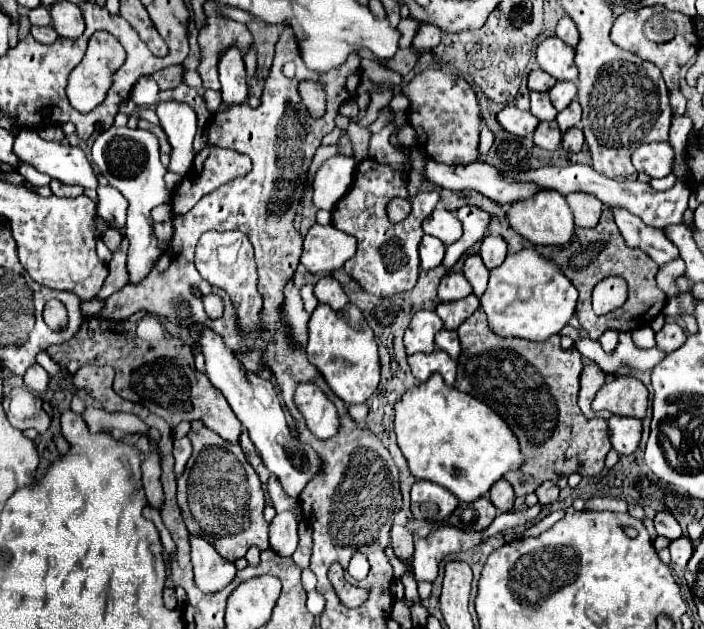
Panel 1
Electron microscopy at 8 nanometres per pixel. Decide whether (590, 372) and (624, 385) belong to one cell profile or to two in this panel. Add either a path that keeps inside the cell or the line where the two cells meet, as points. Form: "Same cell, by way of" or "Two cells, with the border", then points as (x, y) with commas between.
Two cells, with the border (608, 378), (605, 384), (598, 390), (591, 407), (596, 412), (608, 411), (613, 415)

